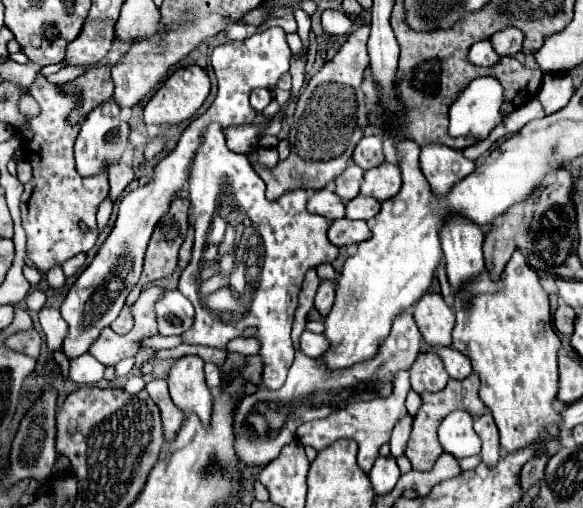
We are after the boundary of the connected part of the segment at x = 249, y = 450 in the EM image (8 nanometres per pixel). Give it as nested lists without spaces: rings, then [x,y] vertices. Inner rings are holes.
[[[311,269],[299,293],[299,307],[295,311],[291,333],[295,358],[285,385],[277,391],[259,389],[253,395],[245,395],[235,409],[235,451],[241,463],[245,465],[267,465],[275,457],[279,457],[281,449],[295,439],[295,431],[301,423],[323,419],[329,413],[355,401],[387,397],[391,393],[393,373],[399,369],[409,369],[411,363],[417,359],[421,333],[417,331],[411,311],[401,311],[397,315],[391,327],[391,335],[387,335],[387,339],[383,341],[383,347],[379,347],[379,355],[375,355],[375,359],[367,359],[367,363],[361,363],[361,365],[355,363],[355,367],[349,367],[347,371],[327,371],[327,367],[323,367],[319,359],[311,359],[303,355],[303,351],[299,348],[299,338],[305,331],[305,317],[313,307],[317,287],[319,287],[319,277],[317,277],[317,271]]]

